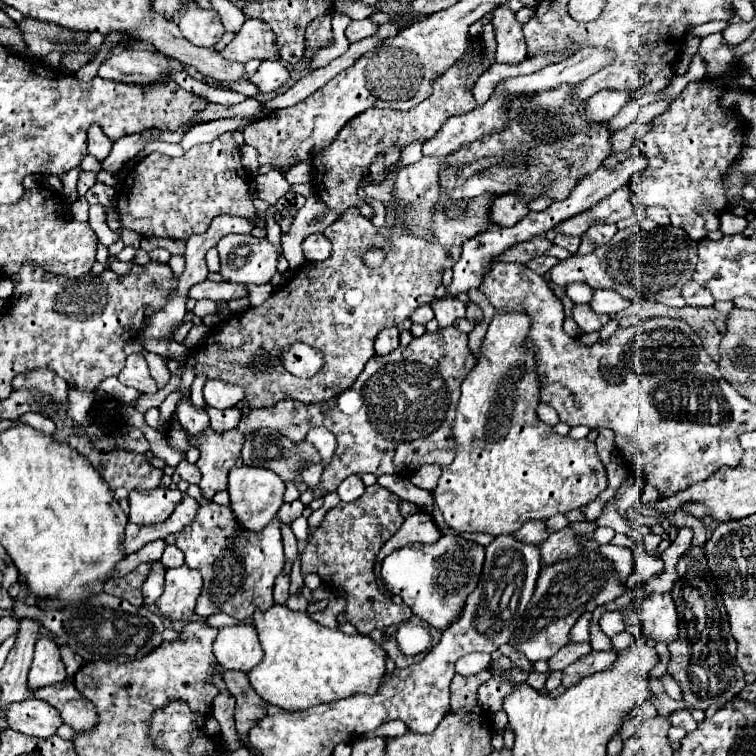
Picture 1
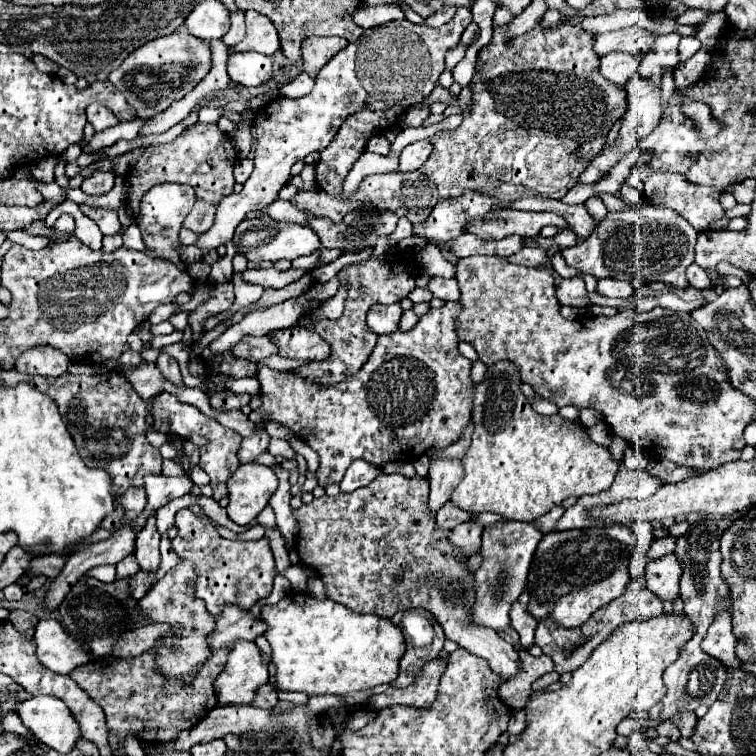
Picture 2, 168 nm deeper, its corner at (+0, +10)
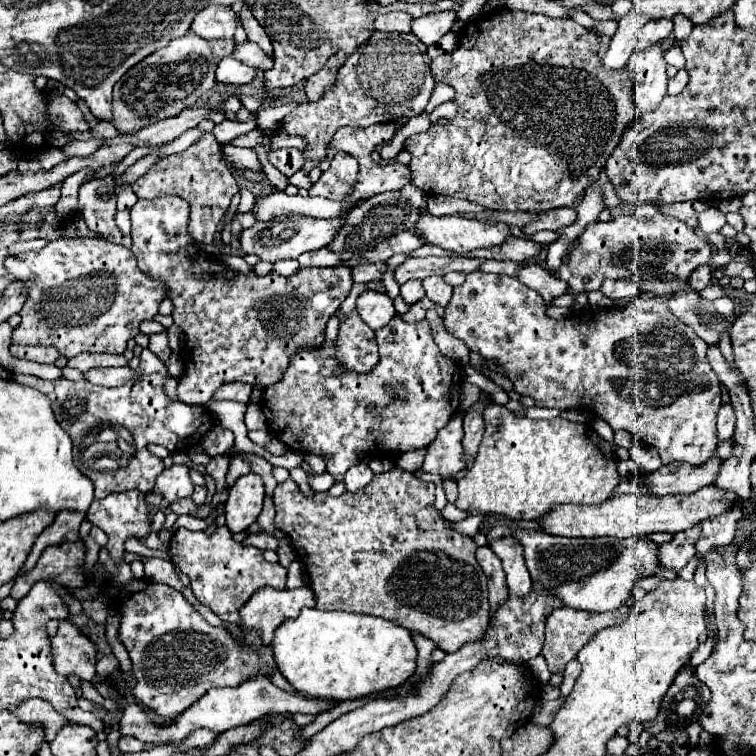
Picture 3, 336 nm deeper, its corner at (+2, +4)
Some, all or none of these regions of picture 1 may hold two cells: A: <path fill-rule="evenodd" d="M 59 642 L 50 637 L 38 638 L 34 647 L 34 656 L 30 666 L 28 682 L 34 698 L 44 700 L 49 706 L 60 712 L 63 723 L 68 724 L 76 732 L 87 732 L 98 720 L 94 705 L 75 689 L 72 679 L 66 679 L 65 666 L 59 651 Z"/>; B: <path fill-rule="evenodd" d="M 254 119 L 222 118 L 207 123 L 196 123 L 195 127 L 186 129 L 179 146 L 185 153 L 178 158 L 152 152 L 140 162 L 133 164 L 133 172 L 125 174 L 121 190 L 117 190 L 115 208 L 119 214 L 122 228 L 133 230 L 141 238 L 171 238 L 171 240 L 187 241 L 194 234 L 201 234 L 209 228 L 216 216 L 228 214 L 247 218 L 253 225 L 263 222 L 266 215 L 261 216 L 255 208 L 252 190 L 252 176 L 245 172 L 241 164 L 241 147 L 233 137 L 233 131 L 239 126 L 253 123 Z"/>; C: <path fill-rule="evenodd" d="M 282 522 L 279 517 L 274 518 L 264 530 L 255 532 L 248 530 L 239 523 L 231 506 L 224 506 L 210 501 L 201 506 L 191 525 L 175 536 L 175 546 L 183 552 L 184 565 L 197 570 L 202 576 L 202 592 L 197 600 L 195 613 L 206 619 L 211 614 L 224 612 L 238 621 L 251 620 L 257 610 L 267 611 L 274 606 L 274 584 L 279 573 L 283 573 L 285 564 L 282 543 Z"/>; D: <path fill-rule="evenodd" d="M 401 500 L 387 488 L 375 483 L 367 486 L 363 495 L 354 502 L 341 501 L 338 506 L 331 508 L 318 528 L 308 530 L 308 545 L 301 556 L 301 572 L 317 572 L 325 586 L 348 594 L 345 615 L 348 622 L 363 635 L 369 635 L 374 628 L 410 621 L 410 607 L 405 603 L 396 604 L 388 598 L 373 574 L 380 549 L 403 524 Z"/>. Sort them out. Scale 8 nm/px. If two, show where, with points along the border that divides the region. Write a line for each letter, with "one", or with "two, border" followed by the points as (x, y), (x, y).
A: two, border (65, 679), (39, 687), (33, 694)
B: two, border (232, 131), (224, 131), (210, 141), (193, 145), (185, 151)
C: one
D: one

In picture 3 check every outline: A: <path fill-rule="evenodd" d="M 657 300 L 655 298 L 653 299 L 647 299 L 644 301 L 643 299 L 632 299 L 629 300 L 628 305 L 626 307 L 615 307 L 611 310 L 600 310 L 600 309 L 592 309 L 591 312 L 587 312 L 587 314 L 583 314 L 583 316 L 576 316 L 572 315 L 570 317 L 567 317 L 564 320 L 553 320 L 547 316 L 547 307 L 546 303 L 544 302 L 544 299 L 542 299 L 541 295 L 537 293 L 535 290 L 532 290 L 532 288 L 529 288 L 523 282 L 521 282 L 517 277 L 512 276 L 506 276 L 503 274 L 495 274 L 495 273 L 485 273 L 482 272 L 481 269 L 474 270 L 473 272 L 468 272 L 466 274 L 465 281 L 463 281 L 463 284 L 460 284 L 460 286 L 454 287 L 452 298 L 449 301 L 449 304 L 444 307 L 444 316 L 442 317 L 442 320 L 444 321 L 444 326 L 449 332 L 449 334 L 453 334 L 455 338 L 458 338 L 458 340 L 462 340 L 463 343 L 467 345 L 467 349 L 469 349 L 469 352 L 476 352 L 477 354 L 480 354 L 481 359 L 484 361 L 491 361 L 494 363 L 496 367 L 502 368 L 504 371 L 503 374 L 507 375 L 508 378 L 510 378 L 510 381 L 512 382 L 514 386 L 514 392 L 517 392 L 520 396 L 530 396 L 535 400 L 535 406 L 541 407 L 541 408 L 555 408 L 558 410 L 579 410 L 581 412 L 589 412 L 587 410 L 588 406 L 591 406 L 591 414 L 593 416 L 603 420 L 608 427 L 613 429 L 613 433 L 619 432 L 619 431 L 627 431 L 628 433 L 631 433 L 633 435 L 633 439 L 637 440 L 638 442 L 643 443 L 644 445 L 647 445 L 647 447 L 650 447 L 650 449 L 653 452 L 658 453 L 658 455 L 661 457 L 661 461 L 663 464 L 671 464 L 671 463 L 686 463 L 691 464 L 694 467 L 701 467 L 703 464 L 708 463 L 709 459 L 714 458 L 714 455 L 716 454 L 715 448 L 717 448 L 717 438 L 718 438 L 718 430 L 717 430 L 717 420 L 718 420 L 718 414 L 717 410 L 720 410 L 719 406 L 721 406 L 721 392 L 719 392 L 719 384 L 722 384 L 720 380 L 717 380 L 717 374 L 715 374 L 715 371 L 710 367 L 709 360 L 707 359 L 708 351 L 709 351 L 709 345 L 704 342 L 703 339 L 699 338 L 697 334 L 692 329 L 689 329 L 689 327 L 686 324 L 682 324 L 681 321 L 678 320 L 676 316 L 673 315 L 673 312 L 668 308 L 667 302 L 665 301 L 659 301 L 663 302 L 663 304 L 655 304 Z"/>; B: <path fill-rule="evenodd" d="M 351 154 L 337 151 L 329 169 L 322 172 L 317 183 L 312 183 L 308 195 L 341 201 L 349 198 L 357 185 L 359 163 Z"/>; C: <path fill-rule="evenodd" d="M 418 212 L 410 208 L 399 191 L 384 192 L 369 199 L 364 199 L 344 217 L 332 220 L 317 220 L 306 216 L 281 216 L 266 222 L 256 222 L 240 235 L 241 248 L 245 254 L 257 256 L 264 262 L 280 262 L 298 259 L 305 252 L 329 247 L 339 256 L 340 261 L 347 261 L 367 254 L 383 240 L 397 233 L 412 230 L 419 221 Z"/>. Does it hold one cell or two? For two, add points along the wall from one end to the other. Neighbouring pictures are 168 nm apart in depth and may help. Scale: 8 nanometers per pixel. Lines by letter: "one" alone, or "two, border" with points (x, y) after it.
A: one
B: one
C: two, border (343, 218), (341, 225), (329, 241), (328, 246)

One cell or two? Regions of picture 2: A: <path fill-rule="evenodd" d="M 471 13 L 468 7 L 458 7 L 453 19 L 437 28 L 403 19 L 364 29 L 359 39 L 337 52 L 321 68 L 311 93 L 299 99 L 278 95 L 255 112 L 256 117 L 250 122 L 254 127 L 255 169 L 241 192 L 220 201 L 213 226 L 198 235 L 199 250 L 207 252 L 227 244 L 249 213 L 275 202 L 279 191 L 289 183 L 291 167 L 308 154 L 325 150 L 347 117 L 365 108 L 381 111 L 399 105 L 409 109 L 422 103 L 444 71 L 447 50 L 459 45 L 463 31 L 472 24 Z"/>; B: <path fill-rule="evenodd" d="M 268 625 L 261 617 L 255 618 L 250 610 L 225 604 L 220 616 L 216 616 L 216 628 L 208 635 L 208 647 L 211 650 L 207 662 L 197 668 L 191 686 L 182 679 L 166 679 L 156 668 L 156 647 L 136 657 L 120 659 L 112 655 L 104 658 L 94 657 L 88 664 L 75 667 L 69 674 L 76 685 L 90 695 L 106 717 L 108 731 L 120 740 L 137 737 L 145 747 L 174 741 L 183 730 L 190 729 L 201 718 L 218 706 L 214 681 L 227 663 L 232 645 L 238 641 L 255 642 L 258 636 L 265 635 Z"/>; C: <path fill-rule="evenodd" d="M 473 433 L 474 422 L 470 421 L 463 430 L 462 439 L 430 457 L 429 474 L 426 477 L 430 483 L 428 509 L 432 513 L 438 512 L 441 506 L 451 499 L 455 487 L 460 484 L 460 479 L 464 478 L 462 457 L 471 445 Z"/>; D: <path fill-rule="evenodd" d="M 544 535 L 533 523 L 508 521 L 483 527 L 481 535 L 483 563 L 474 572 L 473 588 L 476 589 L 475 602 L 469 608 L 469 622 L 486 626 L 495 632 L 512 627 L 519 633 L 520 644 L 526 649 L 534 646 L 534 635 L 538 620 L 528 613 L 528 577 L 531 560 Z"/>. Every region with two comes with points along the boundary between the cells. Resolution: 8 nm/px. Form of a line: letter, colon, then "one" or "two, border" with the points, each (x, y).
A: one
B: one
C: two, border (461, 458), (436, 457), (430, 460)
D: two, border (526, 585), (510, 604), (508, 611), (510, 626)

